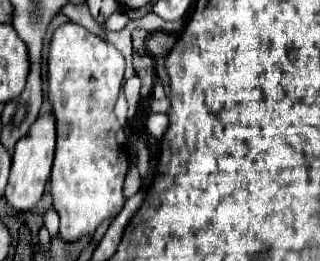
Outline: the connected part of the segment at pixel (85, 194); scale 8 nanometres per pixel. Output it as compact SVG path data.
M67 22L61 24L51 36L47 66L47 98L57 122L57 148L51 170L51 198L53 208L61 218L59 236L65 242L77 242L79 238L93 234L101 222L115 220L125 206L123 182L129 170L127 136L113 112L119 90L123 86L125 58L105 38L85 30L75 22Z

